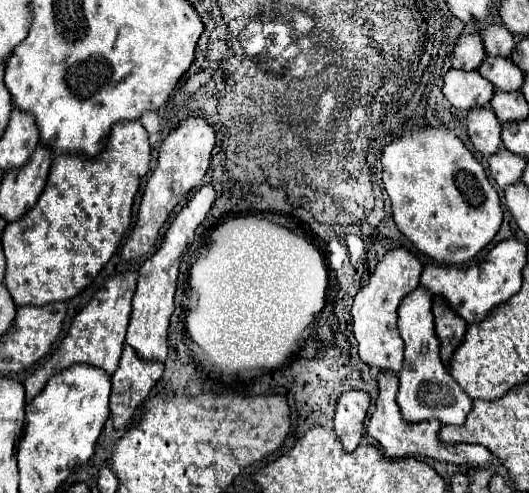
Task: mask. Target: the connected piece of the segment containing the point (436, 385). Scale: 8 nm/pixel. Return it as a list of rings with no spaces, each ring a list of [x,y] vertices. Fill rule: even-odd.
[[[418,286],[408,296],[404,296],[398,308],[398,330],[404,340],[404,366],[398,374],[400,388],[396,402],[402,410],[406,422],[422,422],[436,418],[442,424],[464,424],[466,416],[472,410],[472,400],[458,386],[458,382],[448,374],[446,366],[440,360],[440,342],[434,332],[432,316],[432,294]]]

